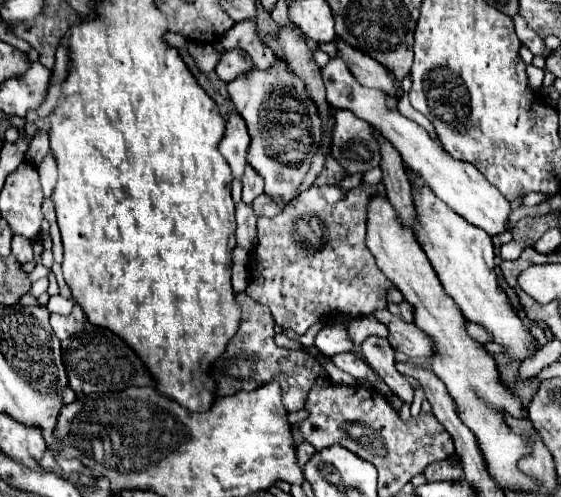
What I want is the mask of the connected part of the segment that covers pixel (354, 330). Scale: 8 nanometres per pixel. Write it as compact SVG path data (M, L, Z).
M374 316L354 318L354 320L350 322L350 326L348 326L348 336L350 336L352 344L354 344L352 352L365 362L366 359L362 354L360 342L362 342L366 336L370 336L370 334L376 334L376 336L384 336L384 338L386 338L386 336L388 336L388 330L386 330L386 326L384 326L382 322L378 322Z

